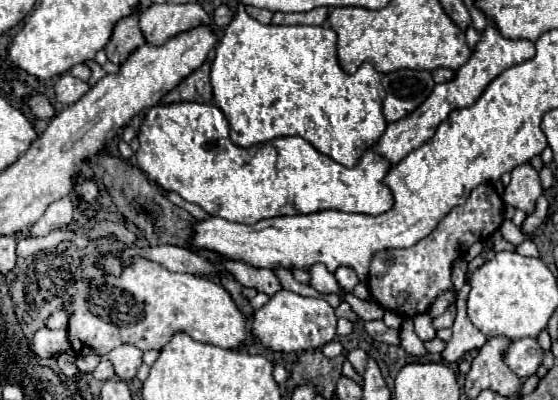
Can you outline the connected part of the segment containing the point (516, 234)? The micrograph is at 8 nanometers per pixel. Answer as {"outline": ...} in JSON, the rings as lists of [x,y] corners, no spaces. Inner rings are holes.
{"outline":[[[505,219],[503,223],[501,223],[501,233],[503,233],[503,237],[509,241],[509,243],[513,243],[513,245],[519,245],[519,243],[523,243],[523,233],[519,231],[519,227],[517,225],[513,225],[513,221],[511,219]]]}

